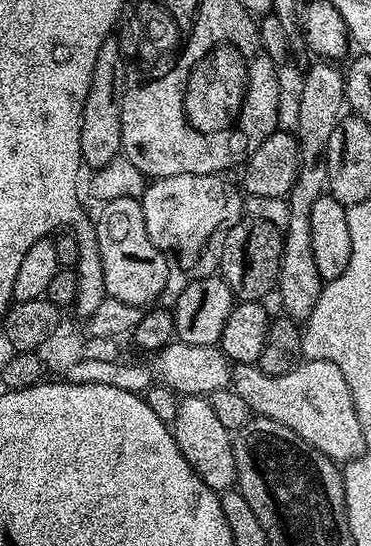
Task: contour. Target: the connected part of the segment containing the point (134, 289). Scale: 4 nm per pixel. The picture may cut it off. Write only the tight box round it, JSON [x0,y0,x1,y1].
[97,197,170,307]

